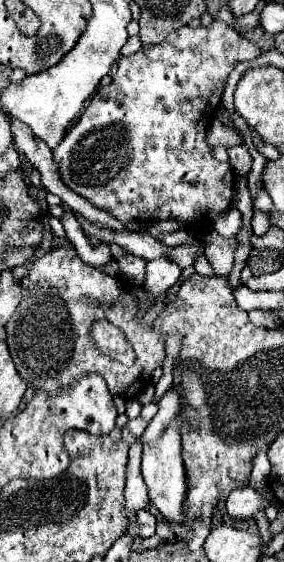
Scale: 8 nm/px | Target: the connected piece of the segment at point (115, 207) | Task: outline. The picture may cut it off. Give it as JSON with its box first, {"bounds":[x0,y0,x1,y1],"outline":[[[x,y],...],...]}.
{"bounds":[52,21,260,231],"outline":[[[212,21],[210,27],[180,27],[176,31],[172,31],[168,35],[166,41],[152,45],[152,47],[144,47],[128,57],[122,57],[118,63],[118,71],[114,75],[114,81],[108,87],[100,87],[96,91],[96,95],[92,97],[90,105],[86,107],[86,111],[80,115],[80,119],[76,121],[76,125],[66,133],[66,137],[62,139],[62,143],[52,151],[54,161],[58,163],[60,169],[60,179],[64,181],[66,187],[70,187],[74,193],[78,193],[80,197],[84,197],[86,201],[90,201],[92,205],[96,205],[98,209],[104,209],[108,213],[112,213],[118,221],[132,221],[132,219],[178,219],[184,223],[190,223],[194,229],[200,231],[210,231],[214,219],[226,211],[232,203],[232,193],[234,193],[234,171],[230,171],[230,163],[220,163],[212,157],[212,147],[206,141],[206,129],[214,117],[214,113],[220,109],[222,105],[222,91],[226,85],[226,79],[230,75],[230,71],[240,63],[240,61],[252,61],[260,55],[260,49],[256,43],[248,41],[246,37],[240,37],[234,29],[230,29],[226,23],[222,21]]]}

